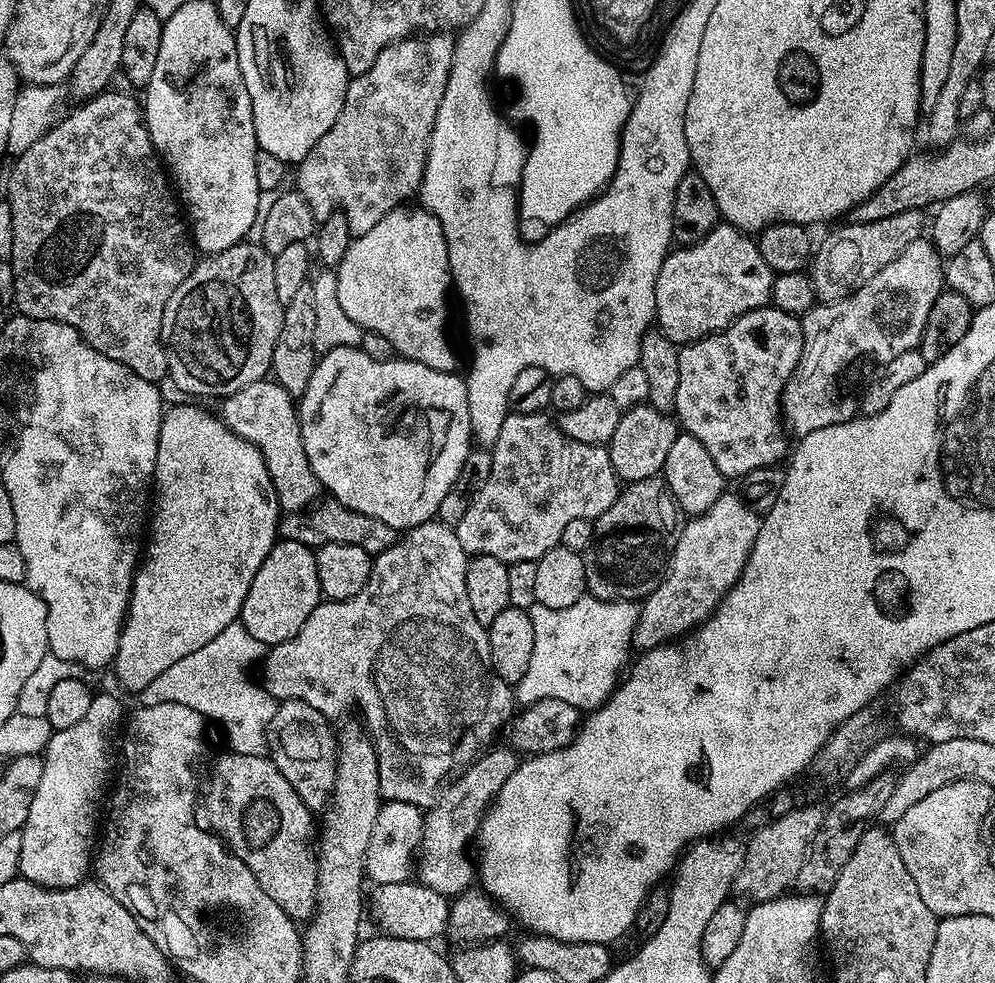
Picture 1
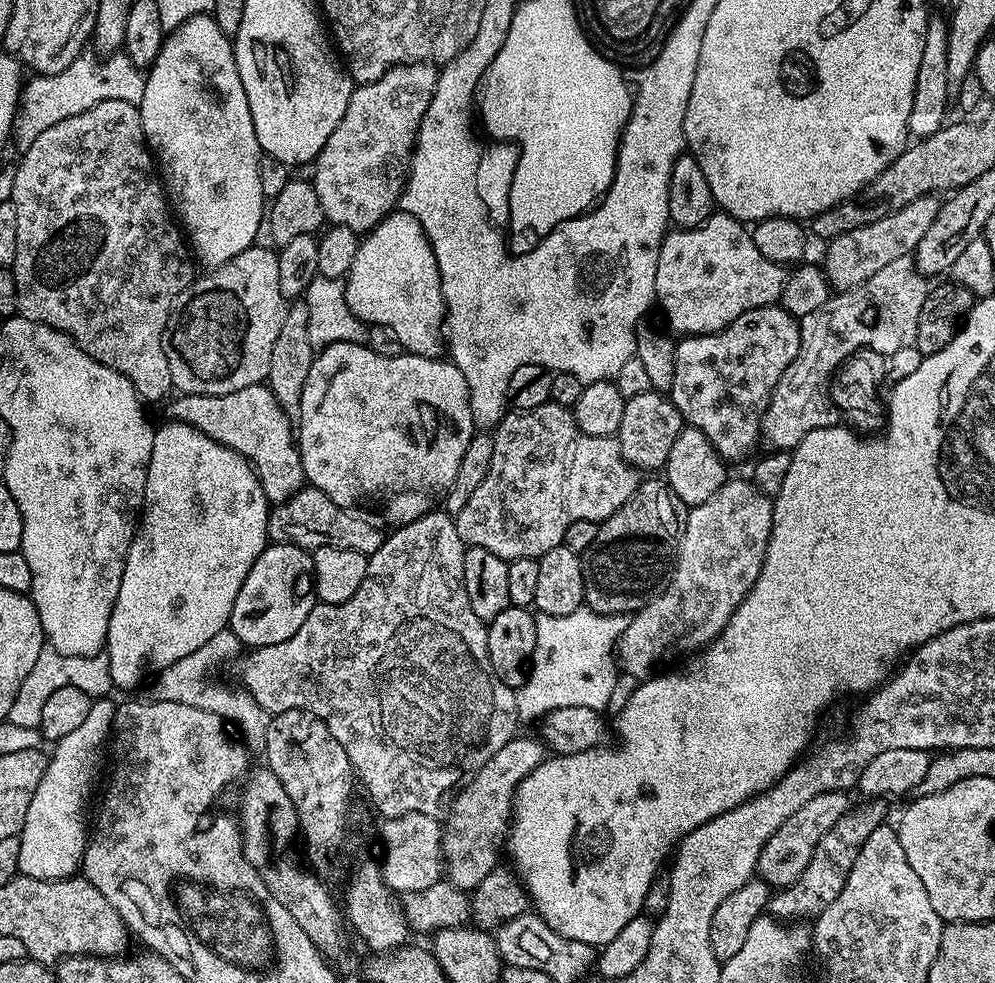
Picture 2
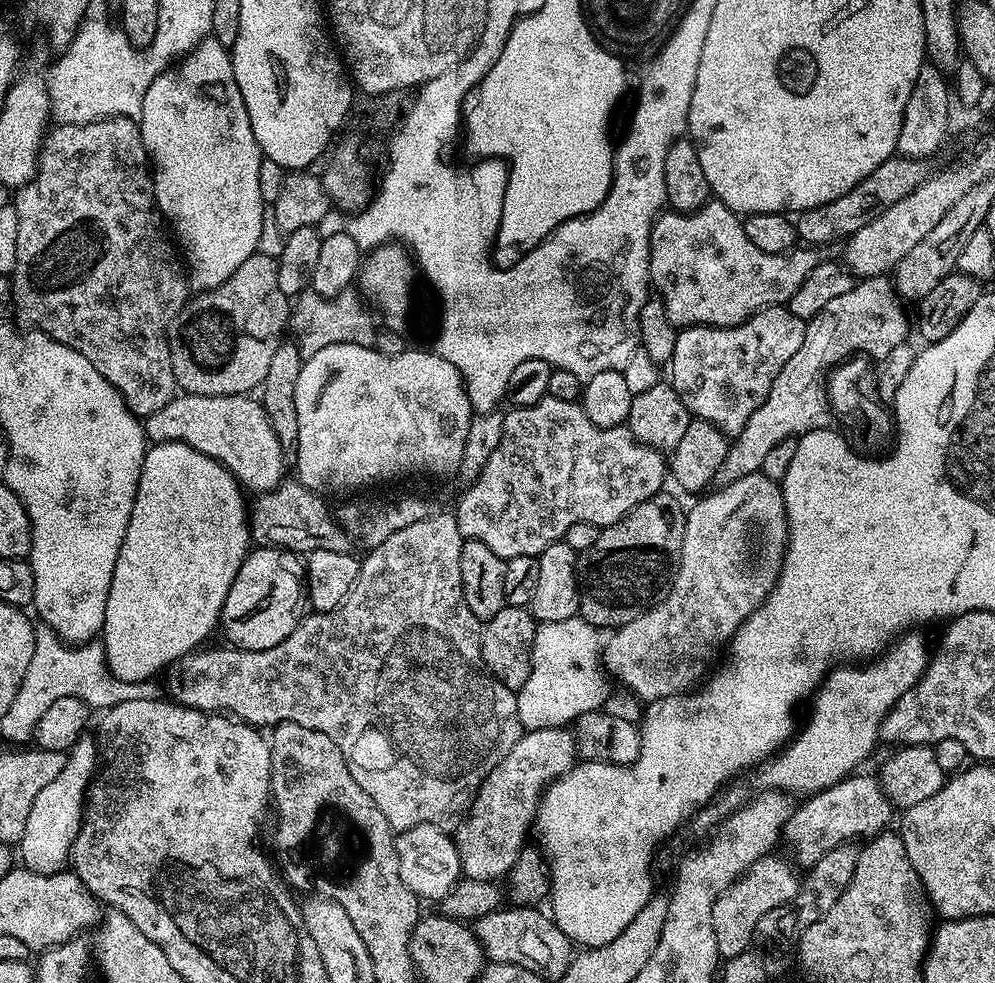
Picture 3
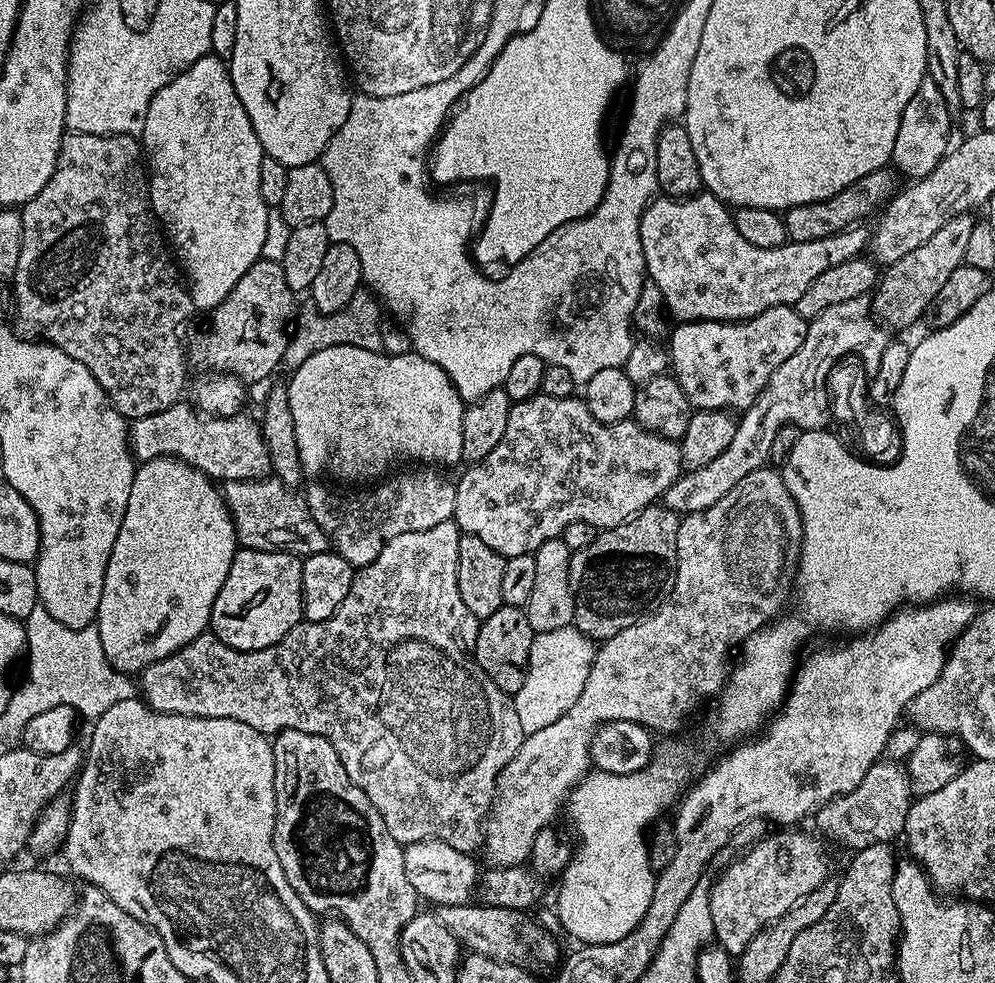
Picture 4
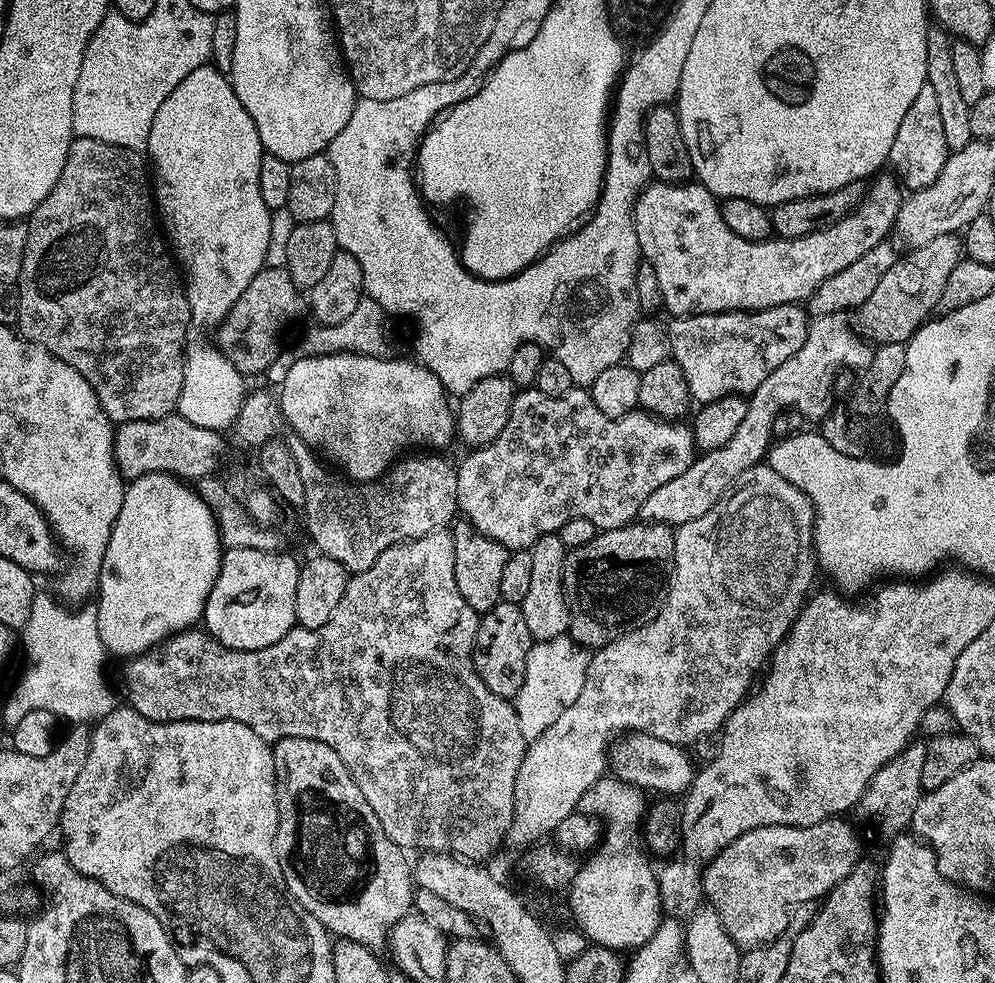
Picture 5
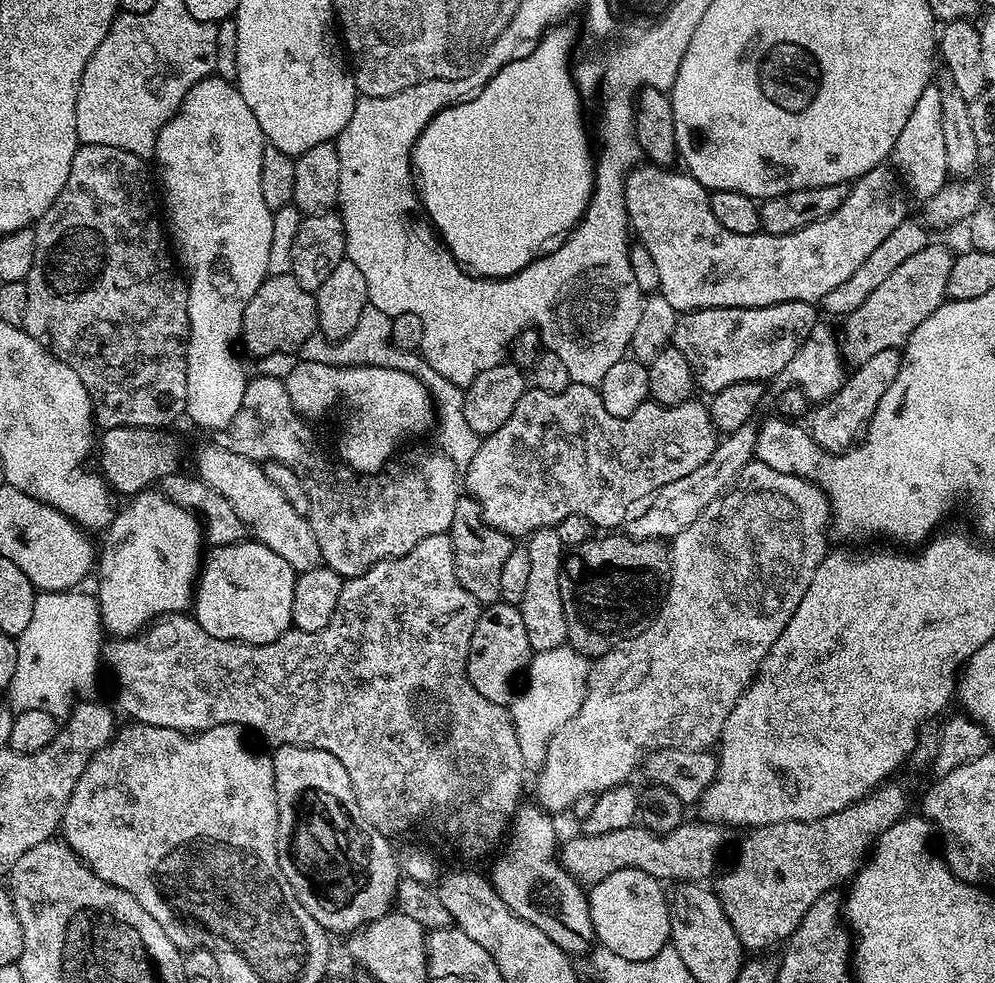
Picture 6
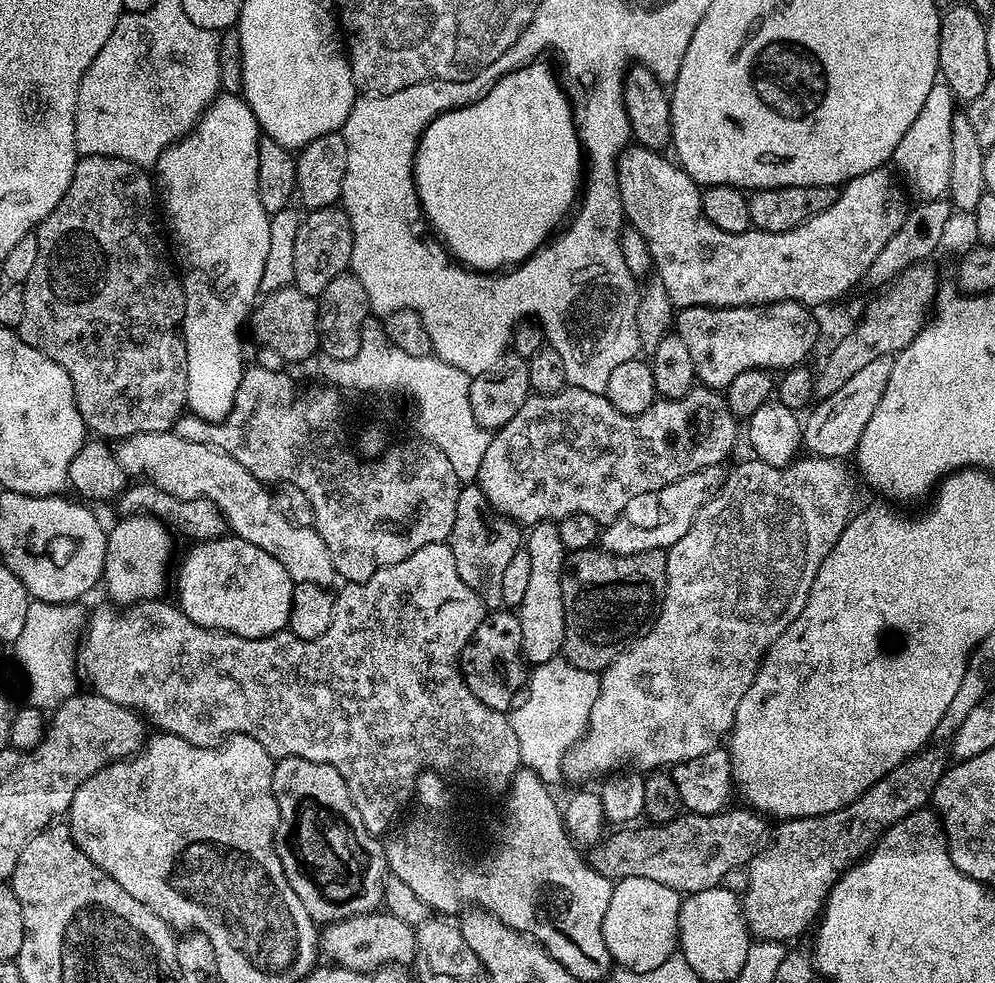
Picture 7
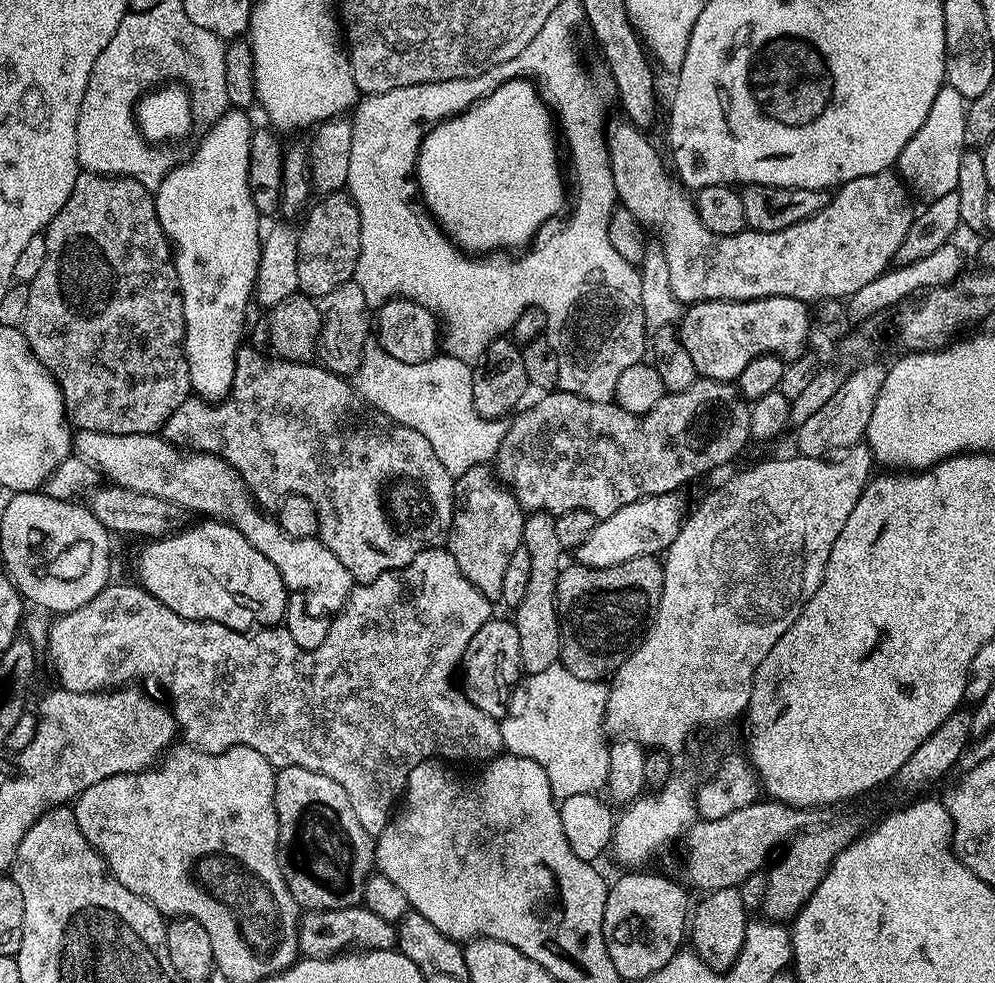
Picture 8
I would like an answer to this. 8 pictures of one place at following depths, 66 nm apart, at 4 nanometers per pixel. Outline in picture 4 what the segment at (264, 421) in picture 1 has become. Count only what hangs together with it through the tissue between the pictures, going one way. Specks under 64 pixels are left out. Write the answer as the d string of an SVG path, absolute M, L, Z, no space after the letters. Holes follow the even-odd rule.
M181 402L158 414L131 421L128 443L137 461L172 456L211 476L213 481L262 480L269 475L270 458L264 445L262 428L245 414L208 416L191 403Z

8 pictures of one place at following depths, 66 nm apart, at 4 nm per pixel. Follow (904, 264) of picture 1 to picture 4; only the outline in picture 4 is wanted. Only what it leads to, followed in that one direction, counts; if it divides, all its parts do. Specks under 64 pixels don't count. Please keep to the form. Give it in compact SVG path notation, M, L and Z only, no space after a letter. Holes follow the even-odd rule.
M868 296L850 298L850 302L838 302L838 306L830 306L822 310L813 320L808 321L806 338L778 370L766 382L762 394L750 405L743 409L737 419L734 439L714 462L706 466L685 471L675 484L664 491L663 507L674 510L678 514L701 512L718 498L730 494L746 474L765 467L770 460L770 446L774 446L774 434L782 430L782 426L793 424L801 430L824 430L829 427L830 409L826 390L828 368L837 362L858 354L859 359L878 361L882 358L882 350L890 343L887 331L874 319Z

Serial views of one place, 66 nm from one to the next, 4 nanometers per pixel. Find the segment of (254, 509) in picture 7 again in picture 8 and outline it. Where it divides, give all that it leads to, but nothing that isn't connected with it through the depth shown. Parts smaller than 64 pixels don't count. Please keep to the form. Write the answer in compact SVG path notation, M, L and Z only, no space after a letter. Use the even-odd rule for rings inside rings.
M83 430L75 433L74 452L111 483L169 500L177 509L189 508L192 512L201 512L201 517L233 524L254 550L266 554L266 558L278 566L278 574L282 574L289 593L303 596L310 614L327 617L344 609L354 587L354 576L343 559L333 549L332 553L320 538L294 538L283 532L279 523L273 517L271 520L268 517L271 515L265 514L253 500L242 477L219 456L182 454L181 449L163 435L150 432L106 434Z

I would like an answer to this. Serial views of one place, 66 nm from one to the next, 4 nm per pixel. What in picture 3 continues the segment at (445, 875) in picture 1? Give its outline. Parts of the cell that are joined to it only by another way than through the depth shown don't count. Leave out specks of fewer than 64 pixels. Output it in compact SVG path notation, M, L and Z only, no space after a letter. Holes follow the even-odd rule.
M564 726L525 731L520 740L514 742L510 754L480 783L471 797L472 809L469 812L467 809L455 829L456 849L467 879L499 881L507 877L530 836L542 789L563 772L569 772L577 760L576 737Z

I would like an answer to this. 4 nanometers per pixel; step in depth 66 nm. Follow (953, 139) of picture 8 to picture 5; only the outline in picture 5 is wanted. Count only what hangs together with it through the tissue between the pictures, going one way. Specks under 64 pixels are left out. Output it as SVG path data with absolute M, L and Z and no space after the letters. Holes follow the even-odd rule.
M927 83L923 84L914 102L910 102L910 110L906 110L905 116L902 117L902 126L898 126L894 146L890 146L888 164L905 189L915 190L930 186L930 182L934 182L934 178L942 174L949 155L946 134L942 134L942 117L938 111L938 98Z

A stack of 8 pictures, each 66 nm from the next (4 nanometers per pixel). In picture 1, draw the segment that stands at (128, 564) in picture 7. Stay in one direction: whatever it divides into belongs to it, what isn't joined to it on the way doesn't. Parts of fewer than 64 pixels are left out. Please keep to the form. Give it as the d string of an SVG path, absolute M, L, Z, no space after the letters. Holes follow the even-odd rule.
M188 403L192 404L171 405L160 423L146 555L132 577L132 593L118 638L116 680L133 694L144 692L166 666L174 666L178 658L194 654L226 626L237 623L242 602L246 602L246 590L250 590L258 566L266 562L278 539L282 509L262 454L227 428L217 415L211 416L196 405L199 403Z

